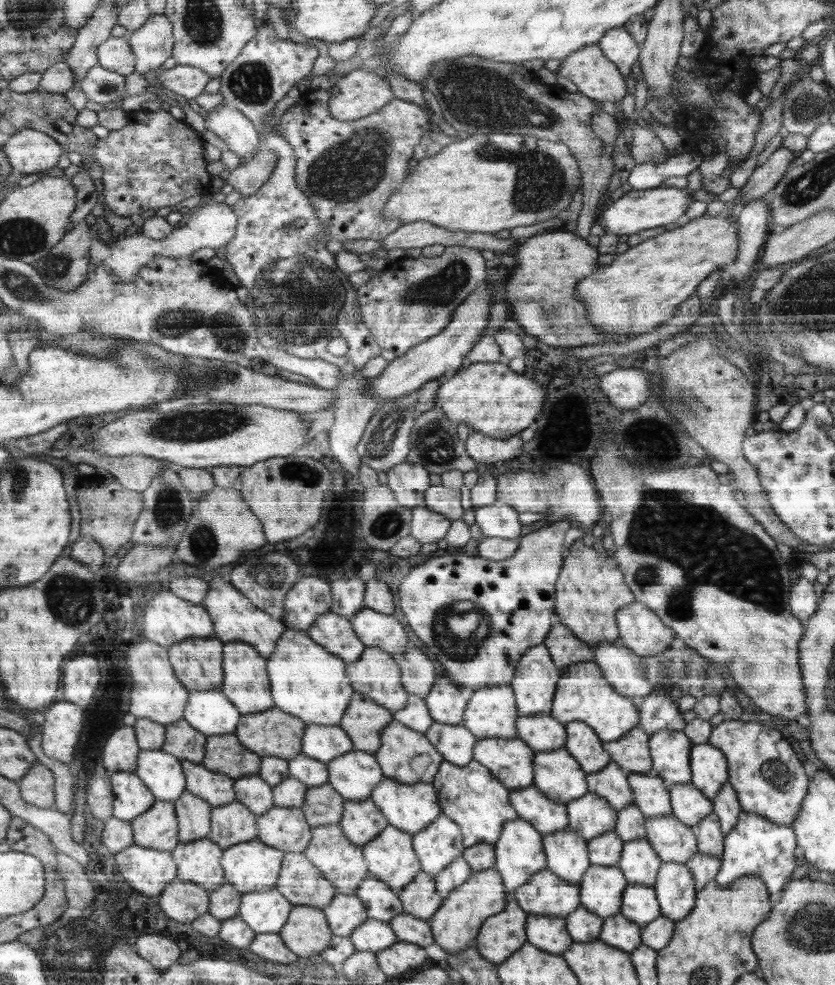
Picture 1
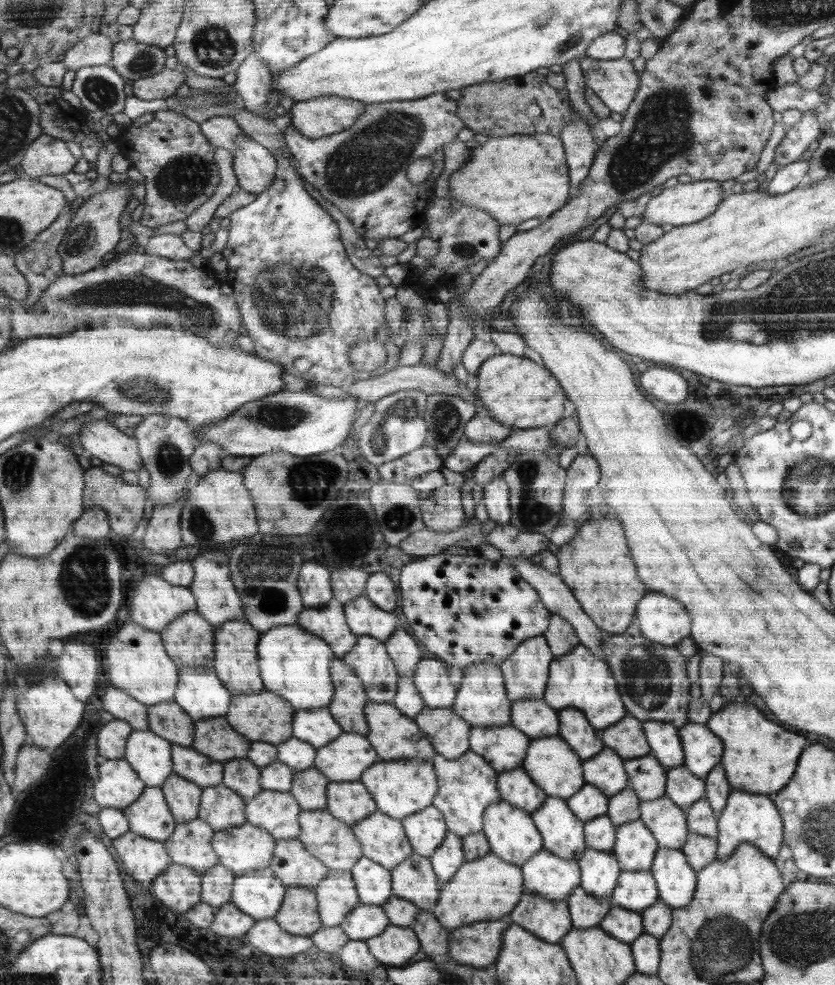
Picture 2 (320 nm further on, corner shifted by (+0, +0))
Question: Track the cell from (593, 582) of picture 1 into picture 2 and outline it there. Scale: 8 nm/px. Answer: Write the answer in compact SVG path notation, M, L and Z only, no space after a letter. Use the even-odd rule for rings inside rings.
M614 514L604 516L600 520L584 522L576 536L570 538L568 544L559 546L559 575L574 592L578 592L578 600L582 600L582 608L594 616L594 622L605 635L619 635L626 632L634 622L634 612L638 600L648 592L646 583L636 576L636 566L632 562L630 550L626 546L624 530Z

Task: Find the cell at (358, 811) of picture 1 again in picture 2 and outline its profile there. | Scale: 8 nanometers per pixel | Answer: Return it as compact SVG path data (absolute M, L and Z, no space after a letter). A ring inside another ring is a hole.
M330 781L326 811L352 828L377 811L377 801L361 781Z

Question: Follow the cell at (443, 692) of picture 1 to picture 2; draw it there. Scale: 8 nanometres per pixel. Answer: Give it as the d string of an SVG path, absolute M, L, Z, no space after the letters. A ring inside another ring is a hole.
M422 657L414 671L413 683L426 707L452 708L457 690L448 679L448 665L442 659Z

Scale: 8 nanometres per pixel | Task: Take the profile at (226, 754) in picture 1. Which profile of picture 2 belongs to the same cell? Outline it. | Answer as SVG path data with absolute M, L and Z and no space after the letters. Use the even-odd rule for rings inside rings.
M225 717L200 719L196 722L196 738L193 748L221 762L247 758L253 746L249 737L235 730Z

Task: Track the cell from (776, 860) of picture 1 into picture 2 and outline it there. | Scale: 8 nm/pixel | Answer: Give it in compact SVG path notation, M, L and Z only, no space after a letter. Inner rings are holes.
M732 789L729 794L724 812L717 817L717 858L723 861L728 859L742 843L752 843L763 853L774 857L778 856L782 846L781 812L776 810L774 802L766 795L751 793L742 789Z

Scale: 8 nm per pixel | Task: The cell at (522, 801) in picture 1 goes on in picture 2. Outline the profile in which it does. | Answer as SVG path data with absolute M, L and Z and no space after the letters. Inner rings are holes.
M524 768L498 774L497 788L500 790L502 801L509 802L528 814L540 810L542 803L549 798Z

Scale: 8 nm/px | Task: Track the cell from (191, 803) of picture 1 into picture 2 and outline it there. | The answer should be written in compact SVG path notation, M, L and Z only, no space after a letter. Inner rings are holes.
M172 775L165 784L162 784L161 789L164 790L165 799L169 803L177 824L198 818L201 808L201 792L204 791L200 785Z

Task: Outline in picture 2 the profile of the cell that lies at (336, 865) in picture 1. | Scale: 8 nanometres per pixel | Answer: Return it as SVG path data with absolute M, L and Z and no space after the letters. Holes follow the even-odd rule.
M302 810L300 816L301 834L297 836L305 848L328 868L337 871L349 871L357 860L364 856L364 848L353 829L344 822L337 820L332 813L326 810Z

